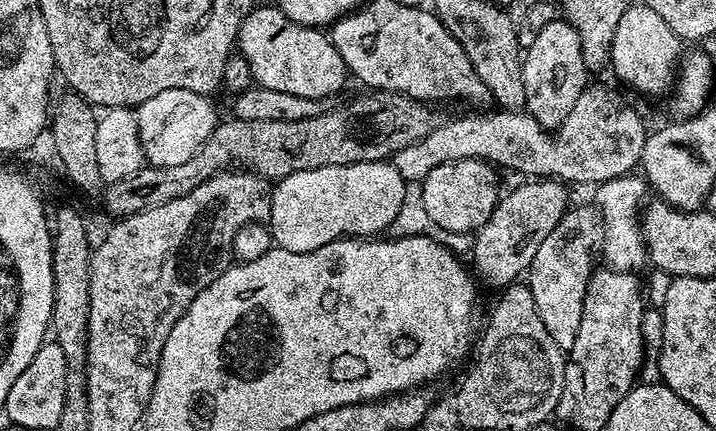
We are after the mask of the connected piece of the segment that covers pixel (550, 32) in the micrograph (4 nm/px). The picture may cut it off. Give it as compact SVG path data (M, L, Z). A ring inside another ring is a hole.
M557 18L538 30L538 38L522 56L526 102L524 108L547 130L556 130L566 120L575 102L590 84L590 73L582 58L582 42L578 30L567 19Z

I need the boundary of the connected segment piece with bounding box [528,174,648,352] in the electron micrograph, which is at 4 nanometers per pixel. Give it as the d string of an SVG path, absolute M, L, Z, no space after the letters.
M629 174L598 184L595 192L595 204L574 206L564 213L538 246L528 271L528 285L542 324L563 352L573 348L578 336L582 302L596 266L596 252L602 250L603 261L613 271L636 272L647 263L642 225L642 207L648 198L647 181L641 175Z

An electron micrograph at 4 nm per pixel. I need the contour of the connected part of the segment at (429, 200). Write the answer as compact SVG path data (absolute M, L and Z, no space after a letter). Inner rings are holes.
M481 159L448 162L434 168L420 186L420 203L429 221L444 232L468 234L480 228L496 208L500 197L500 189L498 190L493 171L495 172L495 169Z

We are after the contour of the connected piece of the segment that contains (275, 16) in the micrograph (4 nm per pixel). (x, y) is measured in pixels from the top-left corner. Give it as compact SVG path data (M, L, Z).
M257 6L242 22L238 37L238 52L246 58L250 66L253 81L259 87L278 90L282 94L298 94L298 98L326 98L336 96L343 86L344 79L349 79L350 73L342 54L332 45L332 37L327 31L316 26L299 24L287 16L281 8Z

